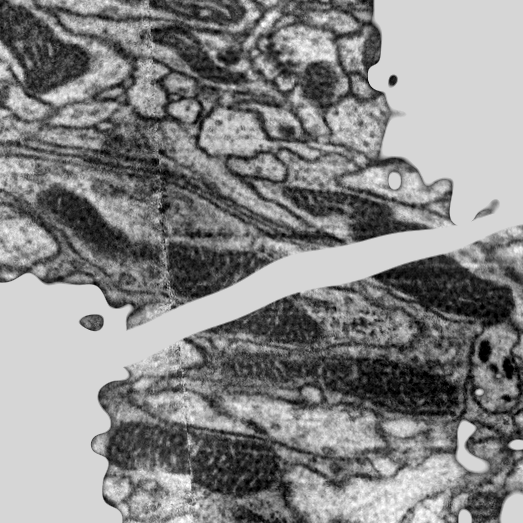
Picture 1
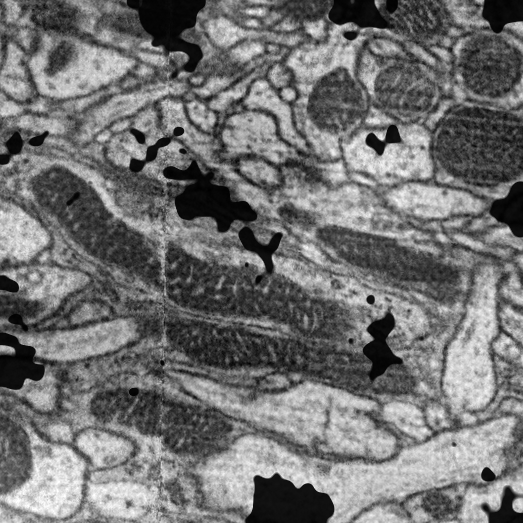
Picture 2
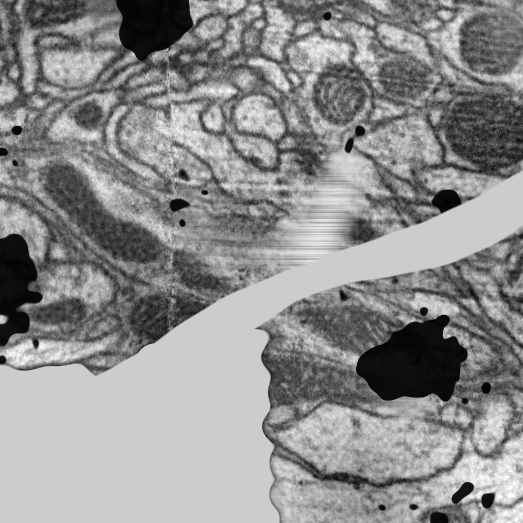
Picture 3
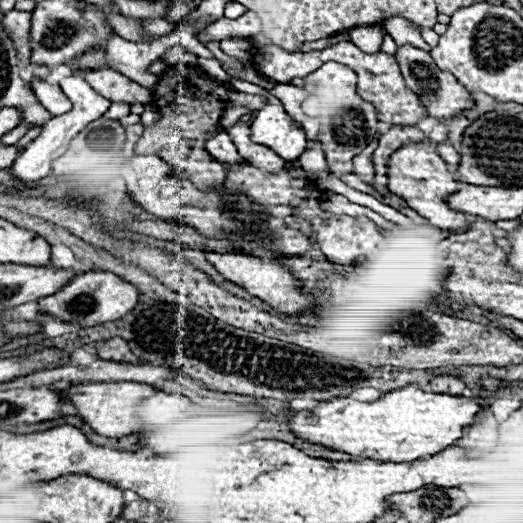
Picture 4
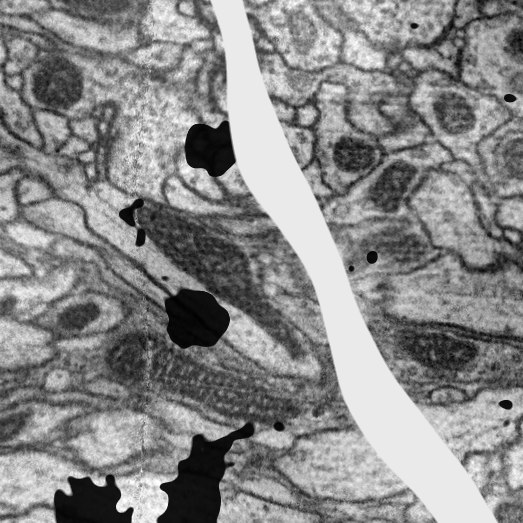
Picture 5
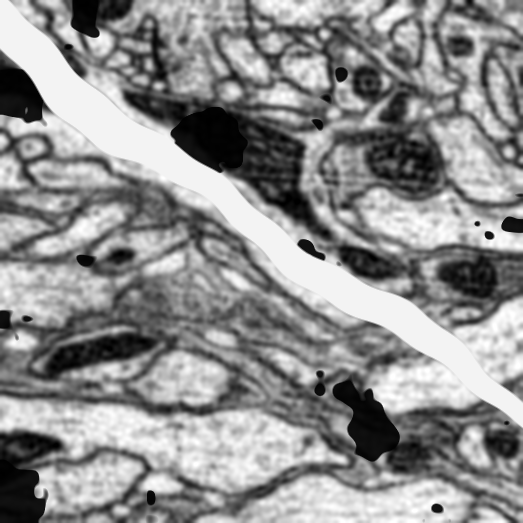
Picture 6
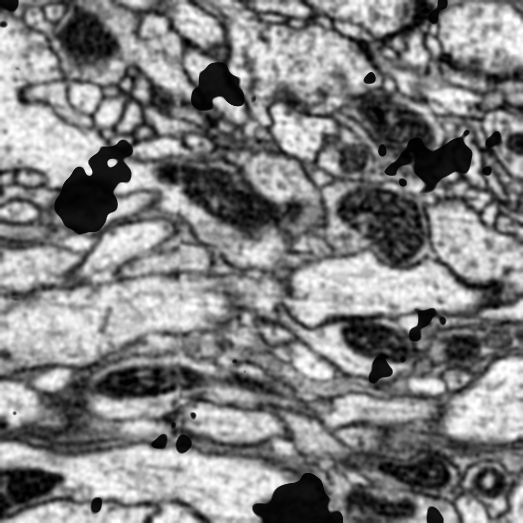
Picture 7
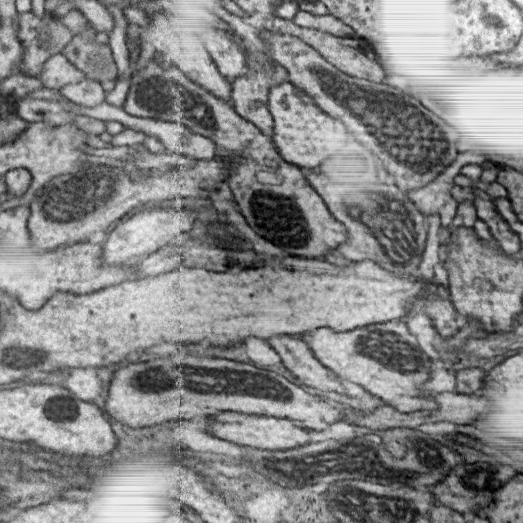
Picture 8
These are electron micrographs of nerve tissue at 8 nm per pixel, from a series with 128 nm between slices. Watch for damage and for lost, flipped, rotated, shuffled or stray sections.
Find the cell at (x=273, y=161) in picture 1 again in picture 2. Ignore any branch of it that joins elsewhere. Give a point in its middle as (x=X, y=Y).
(x=264, y=174)

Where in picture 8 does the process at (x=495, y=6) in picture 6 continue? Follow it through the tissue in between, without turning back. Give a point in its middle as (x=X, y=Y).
(x=481, y=22)

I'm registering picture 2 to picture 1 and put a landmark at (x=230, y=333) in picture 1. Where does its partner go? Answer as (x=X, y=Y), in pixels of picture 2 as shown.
(x=215, y=308)

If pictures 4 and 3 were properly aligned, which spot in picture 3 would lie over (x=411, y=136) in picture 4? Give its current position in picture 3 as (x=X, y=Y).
(x=402, y=118)

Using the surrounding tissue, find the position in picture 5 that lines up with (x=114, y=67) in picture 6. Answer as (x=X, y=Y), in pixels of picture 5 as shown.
(x=67, y=154)

